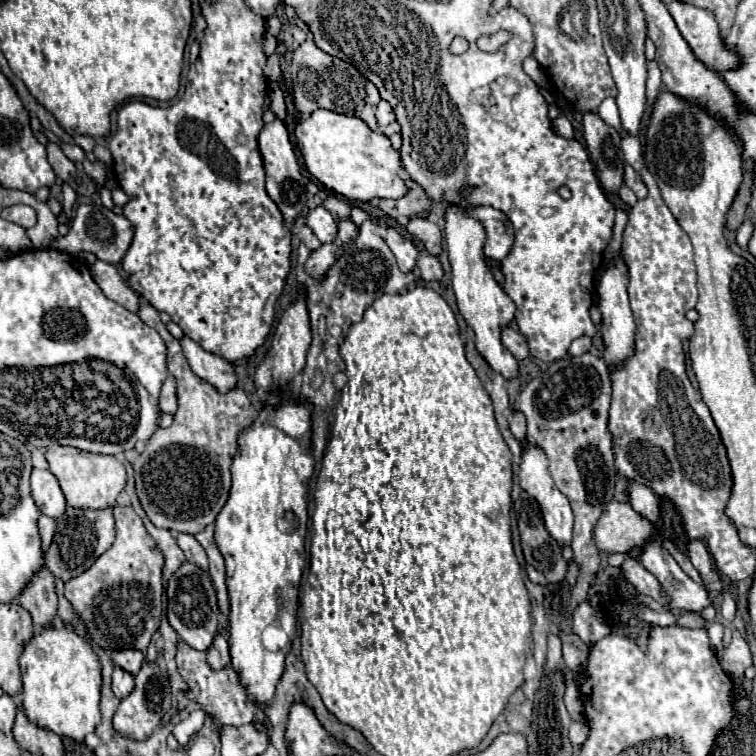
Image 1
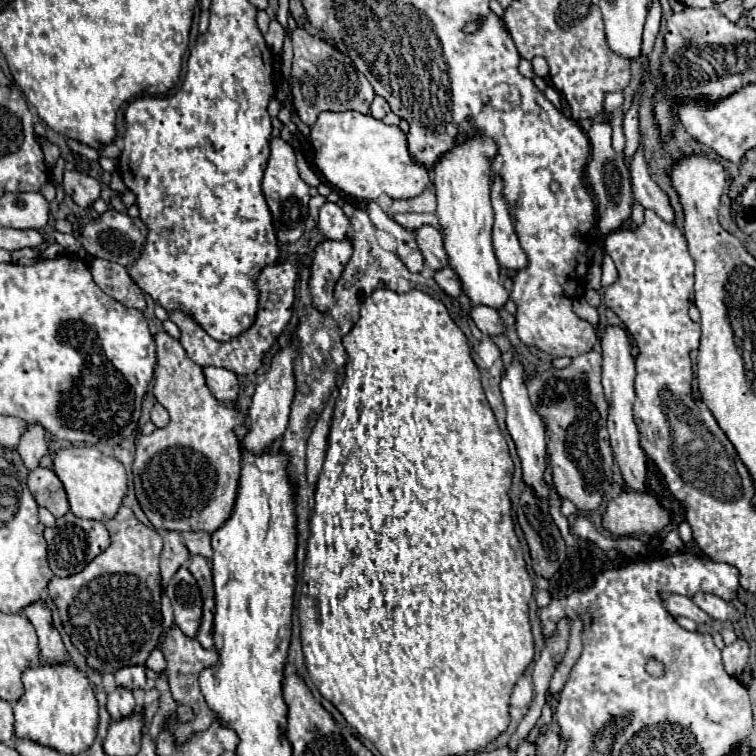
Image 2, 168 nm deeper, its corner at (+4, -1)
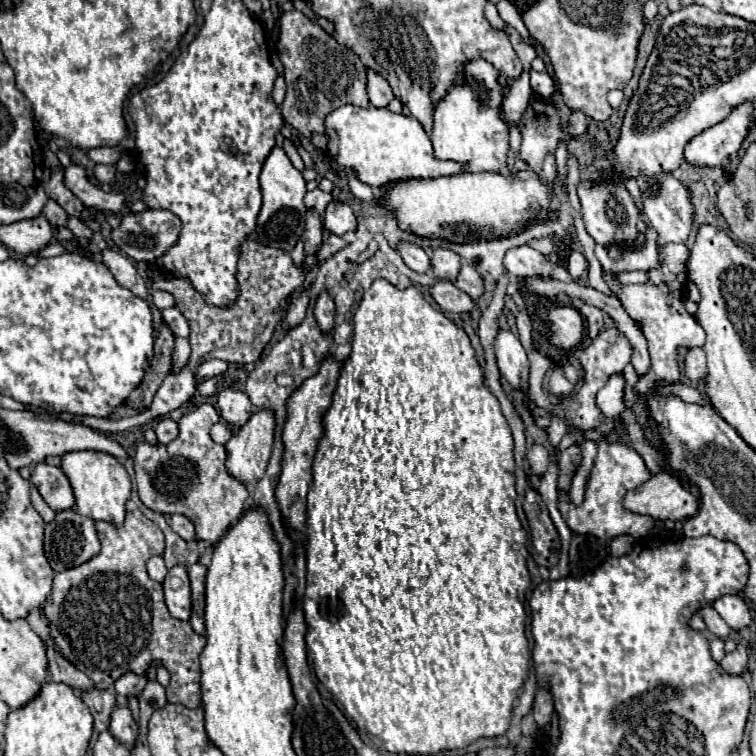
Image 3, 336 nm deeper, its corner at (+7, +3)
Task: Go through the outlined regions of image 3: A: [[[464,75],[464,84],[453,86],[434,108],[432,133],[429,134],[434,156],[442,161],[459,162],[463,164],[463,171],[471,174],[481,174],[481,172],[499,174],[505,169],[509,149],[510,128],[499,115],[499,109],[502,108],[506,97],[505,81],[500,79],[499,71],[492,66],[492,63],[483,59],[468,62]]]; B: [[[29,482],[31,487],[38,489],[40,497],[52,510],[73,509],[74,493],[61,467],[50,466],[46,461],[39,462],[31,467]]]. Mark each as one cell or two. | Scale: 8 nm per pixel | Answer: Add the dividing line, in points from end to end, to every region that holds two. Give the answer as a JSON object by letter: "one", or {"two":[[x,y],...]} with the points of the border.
{"A":"one","B":"one"}

